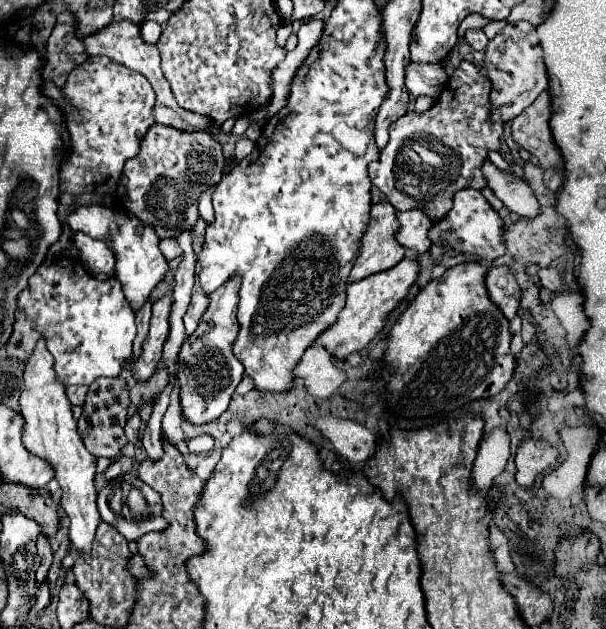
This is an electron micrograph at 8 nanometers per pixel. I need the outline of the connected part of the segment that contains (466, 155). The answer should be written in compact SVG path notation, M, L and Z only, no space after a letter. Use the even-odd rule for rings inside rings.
M461 61L429 111L407 111L391 123L387 147L381 151L377 161L369 163L369 179L381 193L387 195L389 203L397 211L421 209L431 221L437 221L449 213L453 195L459 189L485 187L481 159L487 157L487 149L499 151L499 139L503 133L501 123L491 125L487 121L489 91L489 81L479 73L479 69L469 61ZM413 143L437 153L443 159L443 165L427 165L415 153Z

